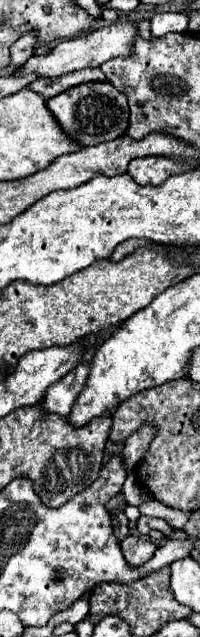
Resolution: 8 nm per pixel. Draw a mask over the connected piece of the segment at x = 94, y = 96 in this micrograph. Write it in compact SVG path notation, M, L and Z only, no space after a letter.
M85 82L73 86L47 100L47 108L57 120L57 124L61 126L61 130L81 148L115 140L123 136L125 128L129 126L129 108L127 108L125 94L115 90L109 82Z

